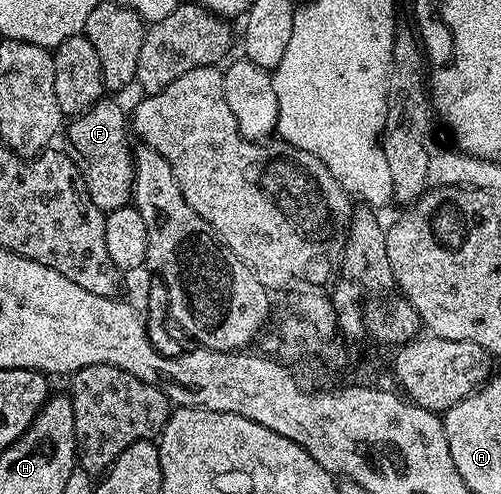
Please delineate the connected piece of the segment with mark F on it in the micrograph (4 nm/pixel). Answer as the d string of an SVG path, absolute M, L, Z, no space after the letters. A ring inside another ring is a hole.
M103 99L71 121L74 122L71 125L69 122L64 129L65 148L73 161L78 162L78 170L92 203L96 203L98 210L105 214L131 204L134 196L134 154L128 136L127 110L125 113L116 102Z

